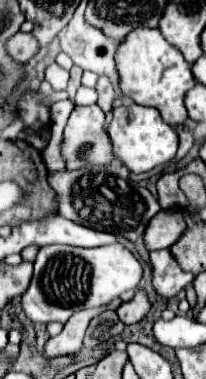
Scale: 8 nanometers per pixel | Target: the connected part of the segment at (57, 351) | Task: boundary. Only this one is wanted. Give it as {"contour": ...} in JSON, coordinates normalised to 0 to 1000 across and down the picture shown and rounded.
{"contour":[[[583,786],[544,792],[519,805],[495,810],[398,815],[398,821],[369,821],[330,852],[311,858],[311,868],[272,884],[272,889],[243,889],[214,910],[214,942],[223,947],[262,947],[262,942],[301,942],[301,937],[340,937],[340,931],[379,931],[398,921],[398,894],[408,894],[408,873],[427,863],[427,852],[505,826],[515,818],[558,818],[592,802]]]}

